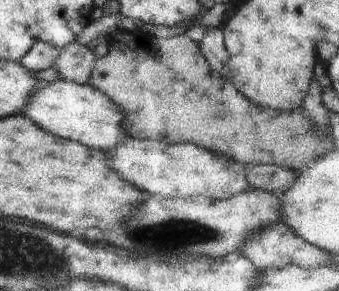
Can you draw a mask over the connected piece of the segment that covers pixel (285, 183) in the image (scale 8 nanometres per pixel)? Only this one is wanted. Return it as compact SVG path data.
M277 165L245 166L244 173L251 188L269 191L283 197L296 181L297 172Z

